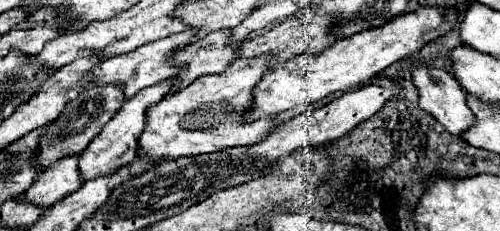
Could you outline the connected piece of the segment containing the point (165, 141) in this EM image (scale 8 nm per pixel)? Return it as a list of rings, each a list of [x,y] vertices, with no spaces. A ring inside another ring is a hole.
[[[238,58],[230,62],[224,72],[200,76],[188,88],[164,96],[146,110],[146,126],[138,138],[138,156],[148,156],[152,160],[182,158],[220,152],[232,146],[252,146],[264,140],[268,132],[278,126],[274,116],[260,118],[252,124],[244,124],[242,116],[252,104],[252,88],[272,68],[276,66],[270,64],[270,58]]]

